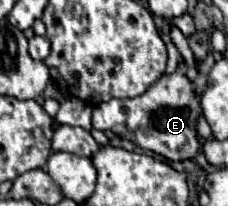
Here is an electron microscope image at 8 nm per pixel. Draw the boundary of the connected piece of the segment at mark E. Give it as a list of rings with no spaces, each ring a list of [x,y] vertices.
[[[185,59],[179,61],[175,73],[161,75],[141,97],[133,99],[111,99],[93,107],[93,127],[109,129],[119,139],[131,141],[139,149],[151,151],[167,161],[189,161],[201,153],[201,143],[197,135],[197,119],[201,111],[201,93],[195,81],[187,77]]]

